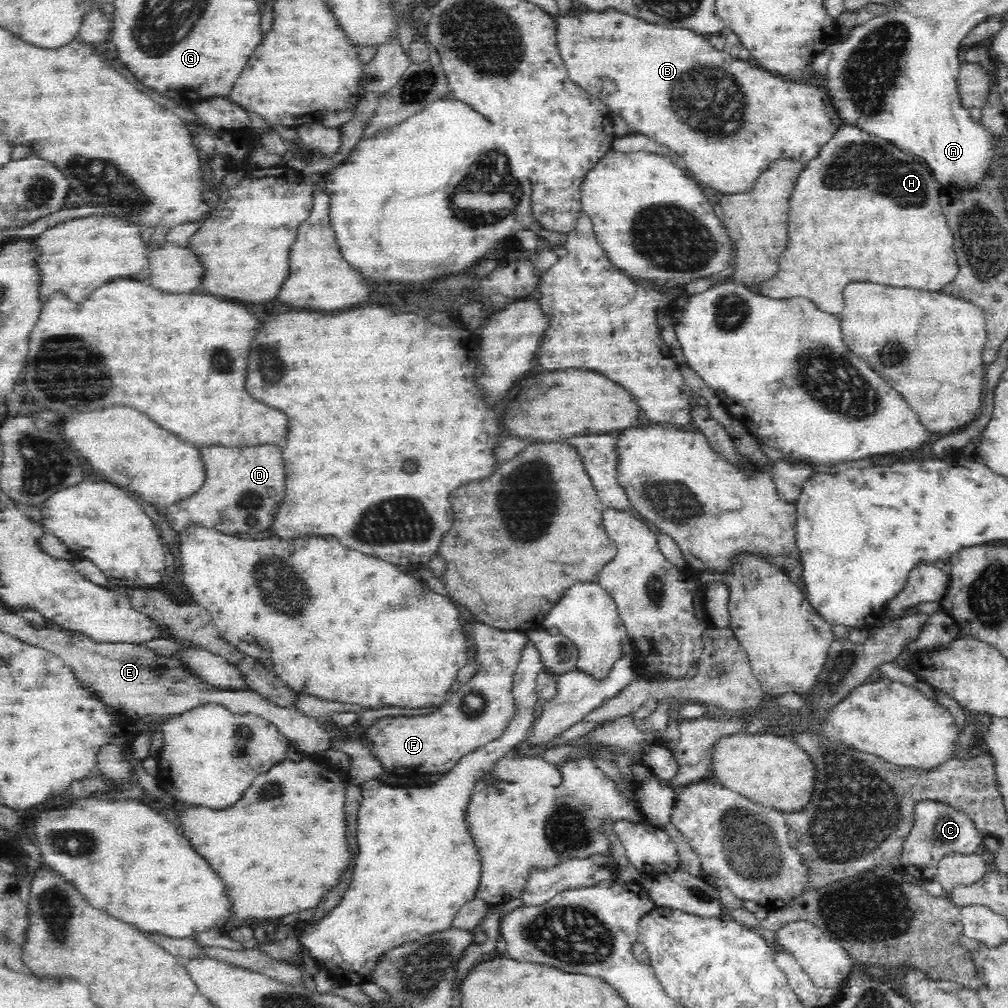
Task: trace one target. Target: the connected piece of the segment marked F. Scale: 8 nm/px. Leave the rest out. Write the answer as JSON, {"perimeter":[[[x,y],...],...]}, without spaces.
{"perimeter":[[[479,621],[470,623],[468,627],[474,639],[473,654],[476,661],[480,661],[478,673],[458,692],[452,692],[450,698],[430,714],[415,716],[390,714],[393,711],[388,711],[365,730],[363,736],[370,742],[370,752],[378,760],[384,774],[405,778],[420,774],[444,774],[452,770],[462,756],[498,740],[514,717],[512,684],[522,652],[530,642],[529,636],[526,632],[506,631]]]}

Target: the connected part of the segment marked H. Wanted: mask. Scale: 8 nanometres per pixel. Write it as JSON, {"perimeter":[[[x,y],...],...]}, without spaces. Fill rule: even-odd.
{"perimeter":[[[843,124],[837,131],[836,134],[826,143],[826,146],[824,148],[820,149],[820,152],[818,153],[818,158],[814,158],[814,160],[810,160],[810,164],[806,166],[806,170],[800,174],[800,178],[798,178],[798,182],[796,182],[796,188],[794,188],[794,192],[792,192],[792,196],[790,196],[790,210],[788,210],[788,244],[786,244],[786,250],[780,254],[780,258],[778,258],[778,274],[776,276],[772,276],[770,280],[764,280],[764,282],[760,282],[760,284],[757,284],[757,286],[754,286],[753,289],[760,295],[768,296],[768,298],[790,298],[790,296],[799,296],[799,297],[806,297],[810,300],[814,301],[814,304],[823,311],[826,311],[830,314],[835,314],[838,316],[838,312],[842,312],[842,309],[844,308],[844,297],[842,296],[842,290],[844,290],[844,286],[846,284],[850,284],[850,282],[878,282],[878,284],[890,284],[890,286],[914,286],[914,288],[926,288],[926,290],[934,290],[938,291],[942,288],[942,286],[946,286],[948,282],[952,282],[954,278],[956,278],[956,275],[958,274],[958,258],[956,257],[956,254],[954,254],[954,248],[953,246],[953,234],[952,231],[950,231],[950,228],[947,224],[947,219],[942,214],[942,210],[940,210],[940,206],[938,203],[938,198],[940,196],[941,191],[941,184],[938,182],[938,179],[934,177],[932,172],[930,172],[930,168],[924,164],[924,160],[922,158],[914,158],[914,156],[908,156],[908,152],[904,152],[904,150],[900,150],[898,146],[894,146],[894,144],[890,144],[890,142],[886,142],[886,140],[882,140],[882,138],[878,138],[877,136],[874,136],[873,134],[870,134],[868,132],[864,132],[864,129],[861,129],[860,127],[857,127],[856,125],[848,125]],[[880,198],[890,198],[890,202],[892,202],[892,206],[894,208],[898,208],[896,212],[894,212],[894,216],[892,216],[892,222],[890,222],[890,218],[888,220],[876,220],[876,218],[882,218],[880,216],[880,212],[884,212],[884,216],[890,216],[890,210],[888,210],[888,206],[880,206],[878,208],[878,202],[880,202]],[[880,256],[880,264],[882,264],[882,276],[866,276],[864,272],[844,272],[844,270],[860,270],[860,266],[864,266],[864,268],[870,268],[870,264],[876,260]]]}

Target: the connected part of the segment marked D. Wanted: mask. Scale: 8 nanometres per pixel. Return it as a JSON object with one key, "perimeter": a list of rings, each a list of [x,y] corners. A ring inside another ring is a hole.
{"perimeter":[[[282,445],[236,448],[204,446],[199,451],[206,468],[202,488],[161,511],[170,528],[177,532],[178,538],[190,526],[216,528],[217,531],[230,535],[264,531],[272,522],[272,512],[278,512],[278,506],[285,497]],[[224,482],[228,484],[224,486]]]}

